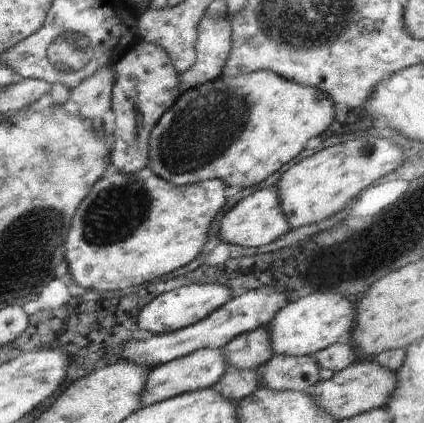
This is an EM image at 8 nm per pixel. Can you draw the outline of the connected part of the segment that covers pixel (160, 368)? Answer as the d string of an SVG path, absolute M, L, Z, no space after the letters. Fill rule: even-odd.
M201 348L187 354L187 356L181 356L171 362L157 365L151 369L146 378L140 396L140 406L146 407L176 397L181 393L212 388L225 372L227 372L225 358L223 358L221 350L215 348Z

